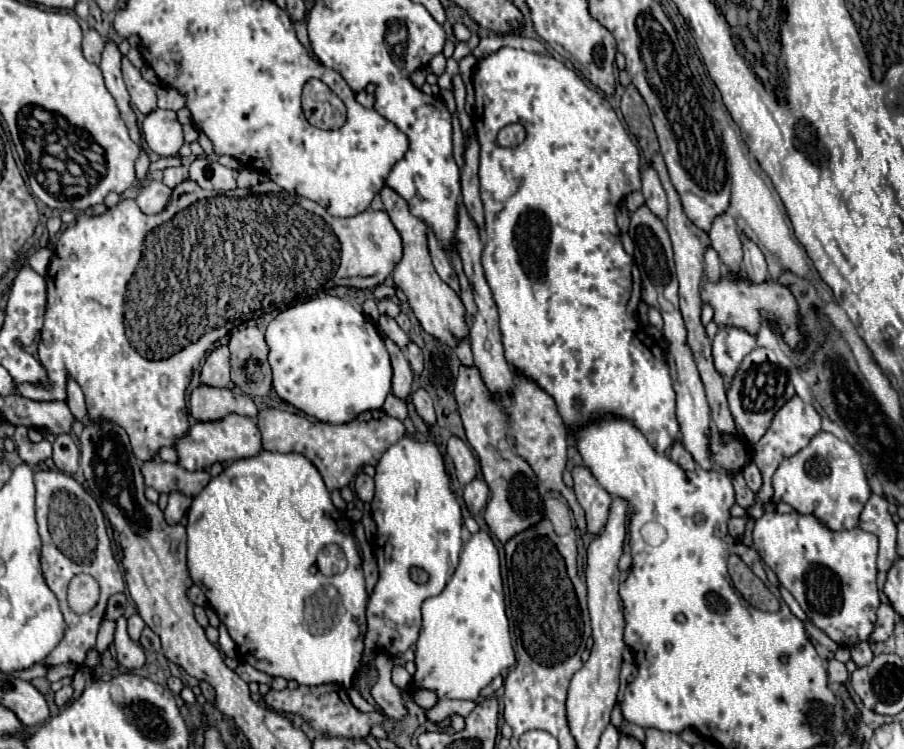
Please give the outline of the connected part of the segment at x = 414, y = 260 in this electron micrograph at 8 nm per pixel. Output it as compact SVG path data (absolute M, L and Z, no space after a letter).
M385 186L381 190L381 198L385 204L385 212L389 214L391 222L395 224L395 228L399 230L399 234L403 238L403 258L395 266L395 272L393 272L393 280L395 280L397 288L401 288L407 294L409 306L413 308L413 312L425 332L433 334L437 340L441 340L449 346L457 346L457 342L469 334L469 328L465 322L465 308L463 308L461 298L435 272L435 266L429 256L429 246L427 246L429 226L423 220L415 218L409 212L407 202L389 186Z

